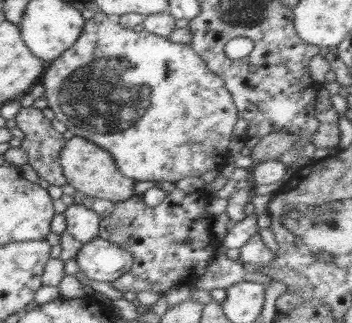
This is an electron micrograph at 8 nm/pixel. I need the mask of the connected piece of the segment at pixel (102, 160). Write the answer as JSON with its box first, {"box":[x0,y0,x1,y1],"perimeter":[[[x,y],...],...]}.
{"box":[59,136,136,202],"perimeter":[[[74,136],[64,143],[60,151],[59,163],[67,183],[79,193],[113,202],[127,201],[133,195],[133,184],[136,180],[125,177],[117,169],[113,156],[108,151],[83,137]]]}

